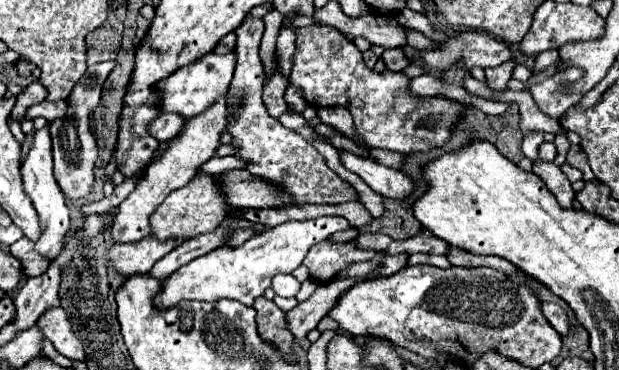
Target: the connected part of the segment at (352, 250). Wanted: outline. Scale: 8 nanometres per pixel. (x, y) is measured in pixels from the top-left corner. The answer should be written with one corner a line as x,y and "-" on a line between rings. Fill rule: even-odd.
320,241
308,251
304,265
310,269
312,279
316,279
318,283
324,283
324,281
330,281
332,277
336,277
340,273
340,269
344,269
348,263
366,261
372,255
374,255
374,251
356,249
354,241
350,241
350,243

